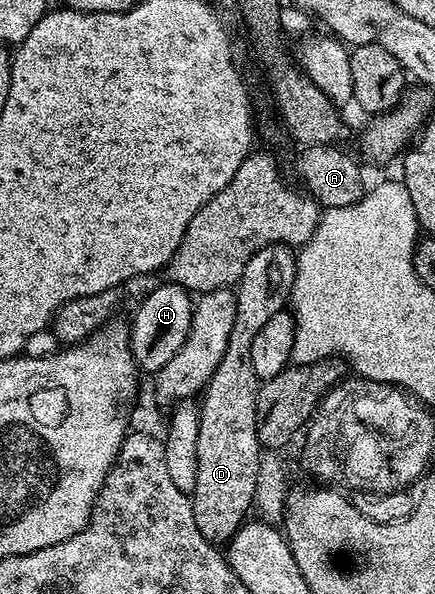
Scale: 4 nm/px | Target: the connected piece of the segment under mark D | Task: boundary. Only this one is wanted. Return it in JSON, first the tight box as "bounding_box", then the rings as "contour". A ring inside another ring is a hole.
{"bounding_box":[189,245,297,547],"contour":[[[267,245],[246,263],[234,290],[235,318],[225,355],[201,394],[197,483],[189,496],[197,531],[216,547],[226,546],[239,526],[248,520],[247,512],[251,513],[254,506],[261,458],[257,439],[257,395],[261,382],[257,371],[253,371],[253,339],[257,339],[257,331],[261,331],[273,315],[284,312],[290,302],[297,275],[296,256],[296,250],[290,245]]]}

